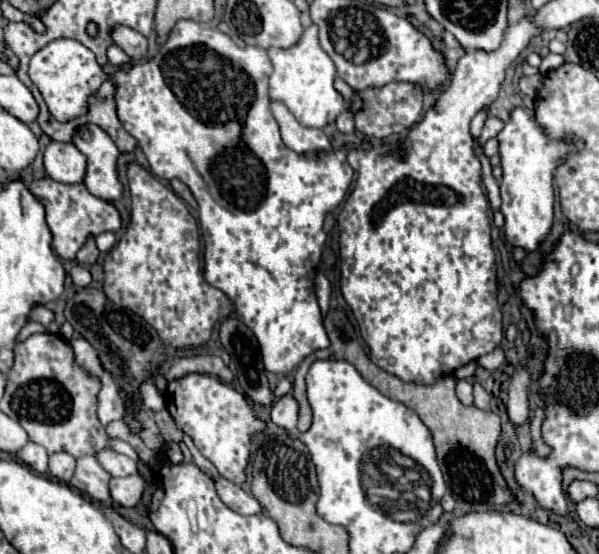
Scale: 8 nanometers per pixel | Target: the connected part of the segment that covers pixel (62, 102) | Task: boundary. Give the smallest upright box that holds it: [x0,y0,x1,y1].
[29,39,109,121]

